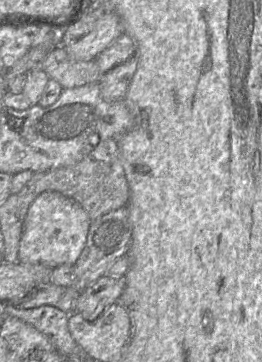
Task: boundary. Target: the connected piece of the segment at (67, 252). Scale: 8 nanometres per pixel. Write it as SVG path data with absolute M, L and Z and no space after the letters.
M42 192L28 208L19 243L19 261L52 268L74 265L85 246L90 224L88 213L78 202L59 192Z

